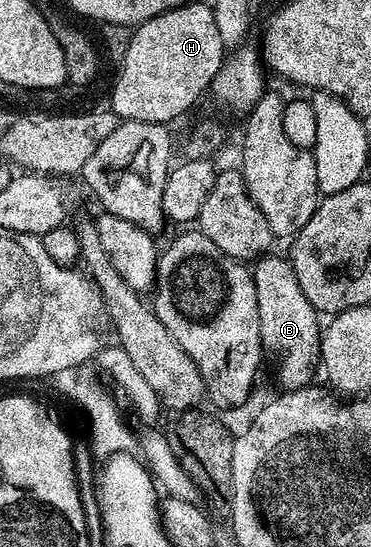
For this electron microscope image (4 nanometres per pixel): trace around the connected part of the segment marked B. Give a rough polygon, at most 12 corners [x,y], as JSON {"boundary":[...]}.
{"boundary":[[287,257],[255,259],[260,343],[279,389],[318,374],[322,318]]}

